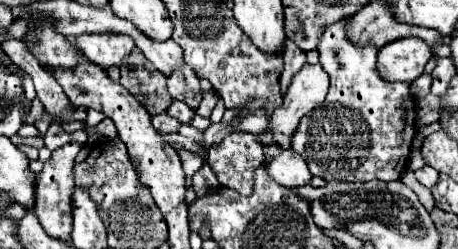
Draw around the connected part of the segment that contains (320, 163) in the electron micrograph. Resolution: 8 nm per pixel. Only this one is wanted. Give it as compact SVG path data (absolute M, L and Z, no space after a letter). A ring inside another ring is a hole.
M343 17L341 21L331 23L323 29L319 37L319 63L331 77L329 93L321 107L309 111L297 131L291 139L291 149L295 149L301 157L305 157L309 171L313 175L323 177L325 181L333 179L345 179L345 181L369 181L369 179L381 179L391 181L399 179L401 173L407 169L407 159L411 151L411 141L417 133L415 125L415 101L411 97L410 83L385 81L377 71L377 47L373 43L353 43L347 37L347 23L349 17Z

